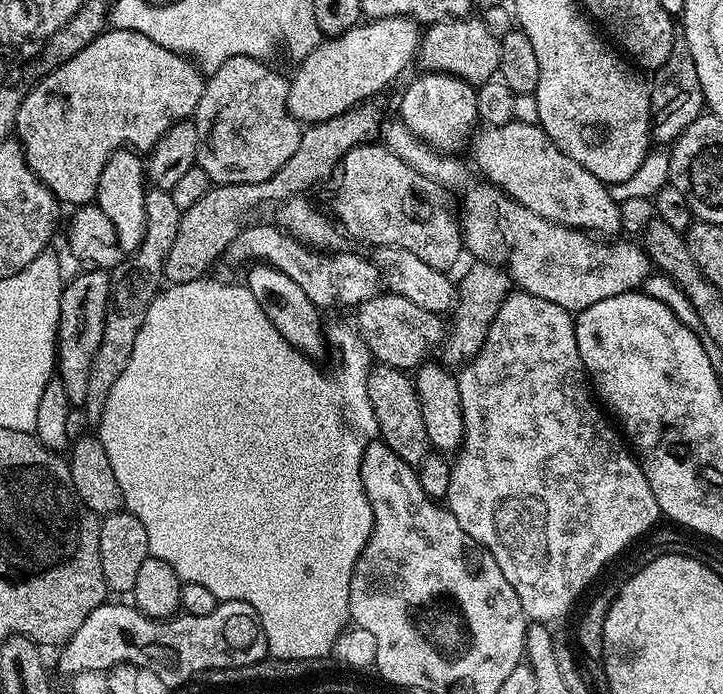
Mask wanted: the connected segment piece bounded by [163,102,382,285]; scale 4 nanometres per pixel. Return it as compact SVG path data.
M365 102L341 116L330 118L326 122L309 124L301 134L298 150L294 151L282 168L266 181L257 184L222 185L209 187L189 208L185 207L180 214L178 238L170 246L168 260L164 264L163 279L169 285L194 282L209 275L208 267L238 238L238 234L253 219L259 208L267 204L279 206L292 196L307 193L307 188L320 184L328 175L339 169L344 155L360 144L371 144L381 135L382 119L375 103Z

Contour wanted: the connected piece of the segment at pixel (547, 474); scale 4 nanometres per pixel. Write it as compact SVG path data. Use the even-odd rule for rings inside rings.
M509 291L486 334L486 342L482 342L482 348L478 350L472 363L459 369L458 379L462 394L464 441L455 453L456 461L453 459L450 464L452 473L446 507L454 514L454 518L458 518L458 526L462 526L462 530L466 530L466 534L470 534L474 542L487 548L494 562L498 562L498 570L502 570L502 574L506 574L506 582L514 586L514 594L518 594L518 602L522 602L522 610L529 621L553 622L552 620L566 615L571 610L572 603L583 594L584 587L603 570L604 564L610 563L613 559L612 564L627 544L635 545L641 537L657 527L656 519L661 519L662 513L654 498L654 490L650 490L650 482L646 482L646 474L640 468L640 461L626 447L617 429L615 427L612 429L608 425L609 417L598 407L590 391L590 381L585 373L584 363L578 354L576 321L573 313L555 302L546 302L546 298L538 298L529 292Z

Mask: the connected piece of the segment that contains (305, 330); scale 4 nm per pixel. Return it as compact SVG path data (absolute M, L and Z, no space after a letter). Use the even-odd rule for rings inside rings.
M256 262L248 270L246 286L250 294L258 298L258 306L266 310L266 318L270 318L274 330L278 330L278 334L282 334L282 338L286 338L286 342L290 342L290 346L297 352L302 352L309 358L320 358L324 352L324 344L326 348L324 328L320 325L321 309L310 302L310 297L304 293L302 286L297 286L286 274L274 270L269 264Z

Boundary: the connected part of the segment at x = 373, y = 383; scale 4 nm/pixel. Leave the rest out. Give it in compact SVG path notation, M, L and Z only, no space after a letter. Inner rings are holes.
M376 364L368 374L366 401L372 407L372 416L376 419L376 428L380 431L379 439L402 462L418 466L427 458L430 445L426 438L426 425L422 423L422 410L418 402L416 385L407 371L391 368L385 364Z

